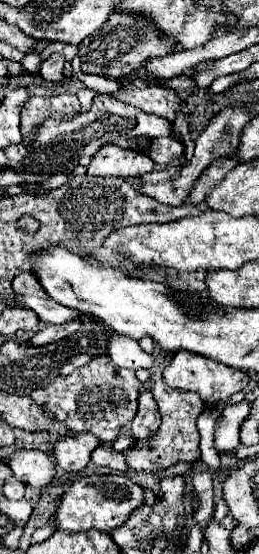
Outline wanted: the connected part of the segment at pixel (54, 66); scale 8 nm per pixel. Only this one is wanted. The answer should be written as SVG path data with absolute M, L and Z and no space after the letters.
M53 53L49 59L43 61L39 73L47 81L61 81L63 79L63 65L65 65L65 57L61 53Z

